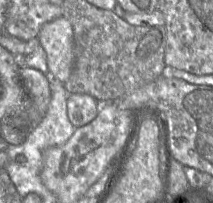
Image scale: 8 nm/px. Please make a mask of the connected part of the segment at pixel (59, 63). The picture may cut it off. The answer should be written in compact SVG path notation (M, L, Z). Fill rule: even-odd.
M63 16L42 25L38 34L46 53L46 63L53 76L65 83L75 61L74 34L71 23Z

